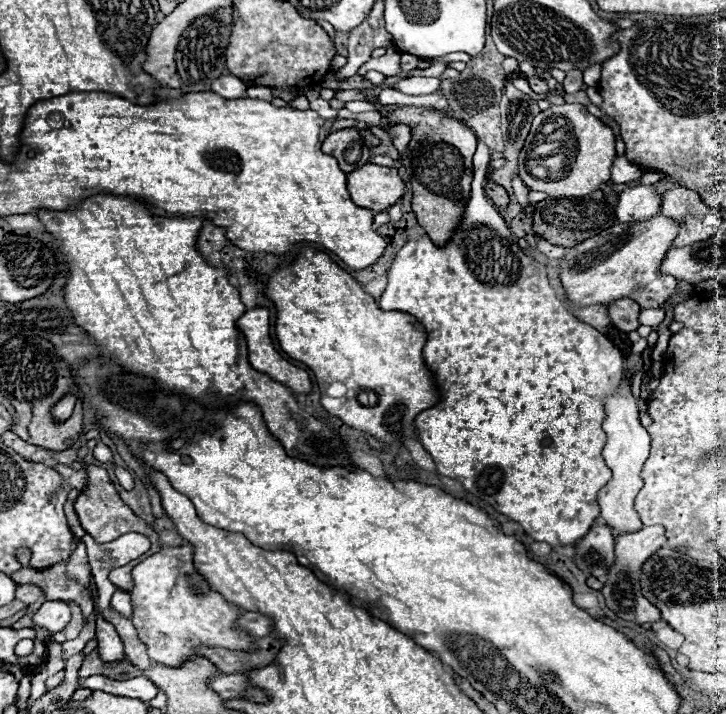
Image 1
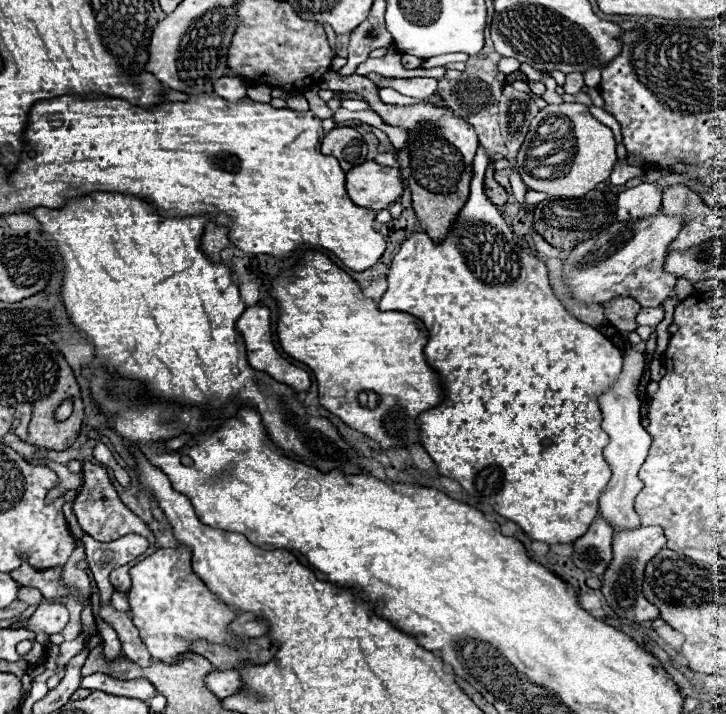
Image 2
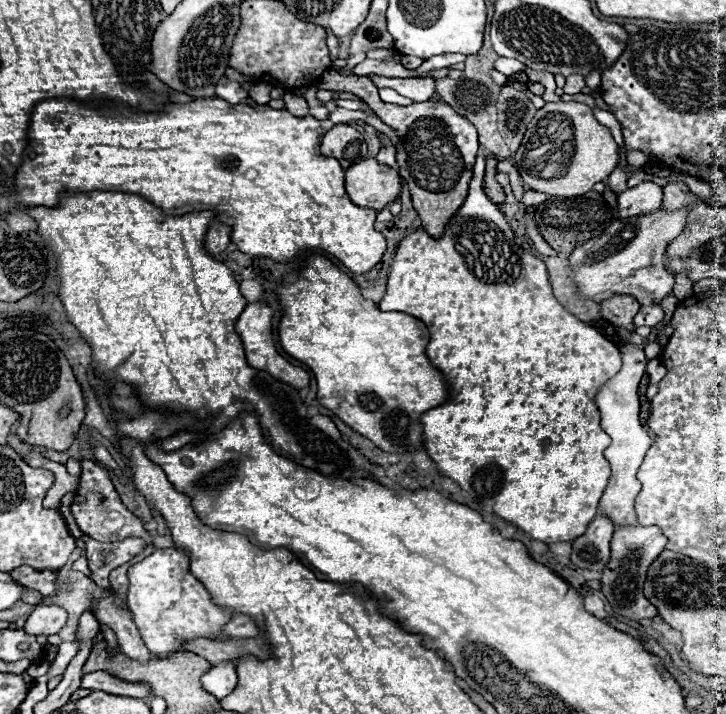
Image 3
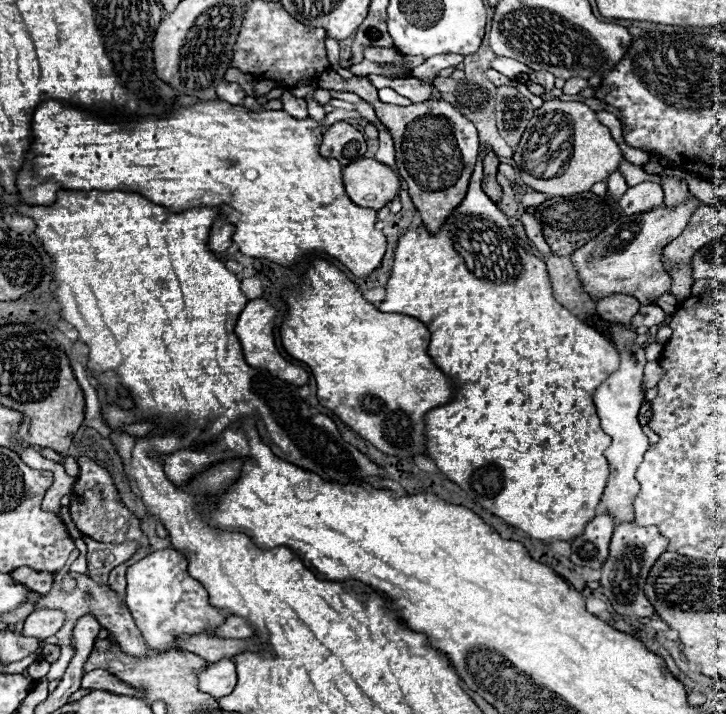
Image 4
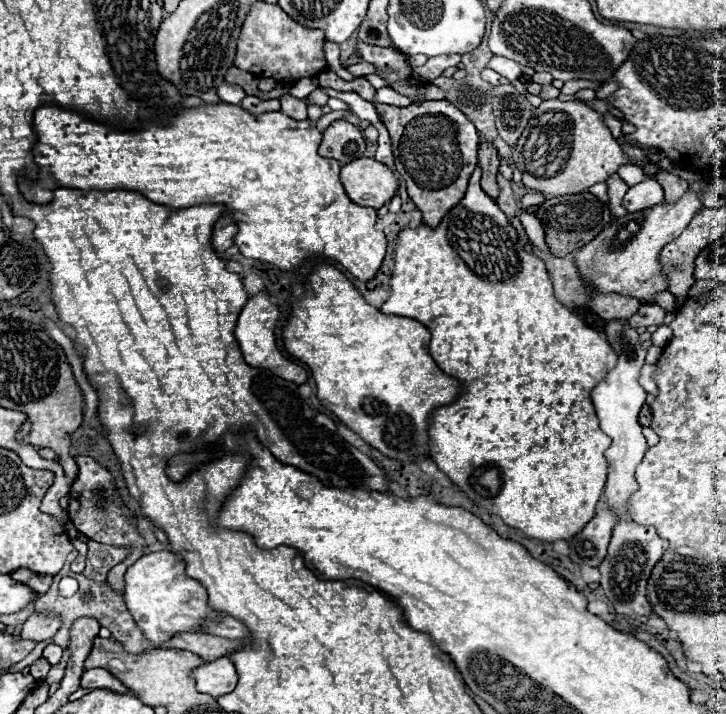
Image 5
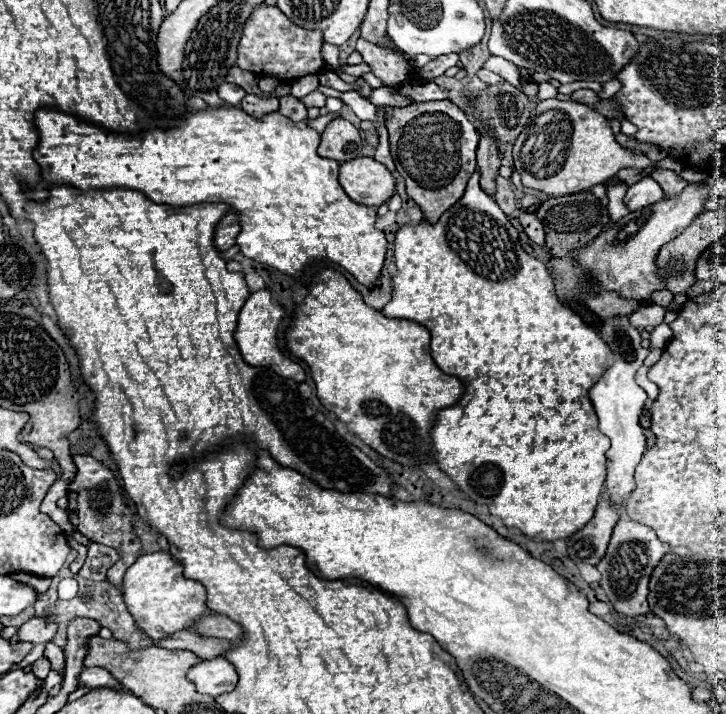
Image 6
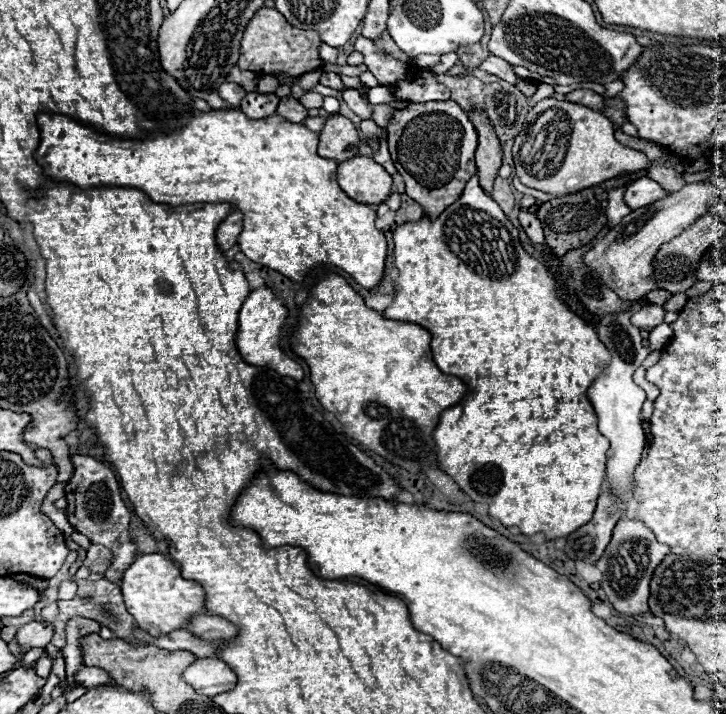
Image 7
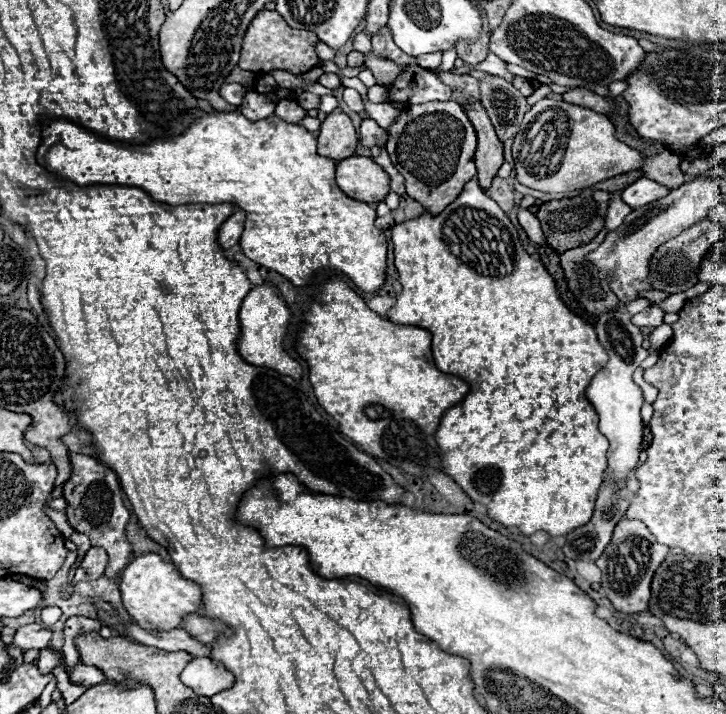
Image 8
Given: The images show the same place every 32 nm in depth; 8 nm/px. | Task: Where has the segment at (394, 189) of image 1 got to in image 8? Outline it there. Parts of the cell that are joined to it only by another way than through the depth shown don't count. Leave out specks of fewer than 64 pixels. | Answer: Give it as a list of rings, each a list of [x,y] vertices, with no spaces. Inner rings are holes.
[[[352,156],[336,166],[336,182],[354,200],[378,204],[390,192],[390,176],[366,156]]]

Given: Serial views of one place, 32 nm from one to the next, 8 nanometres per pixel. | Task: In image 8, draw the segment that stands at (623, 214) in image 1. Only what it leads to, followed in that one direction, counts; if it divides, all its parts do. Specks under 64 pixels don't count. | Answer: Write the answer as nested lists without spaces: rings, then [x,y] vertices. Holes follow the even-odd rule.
[[[640,178],[622,192],[622,200],[630,208],[640,208],[640,206],[646,206],[648,202],[654,202],[656,198],[664,198],[664,194],[668,194],[668,192],[670,190],[666,186],[662,186],[650,178]]]

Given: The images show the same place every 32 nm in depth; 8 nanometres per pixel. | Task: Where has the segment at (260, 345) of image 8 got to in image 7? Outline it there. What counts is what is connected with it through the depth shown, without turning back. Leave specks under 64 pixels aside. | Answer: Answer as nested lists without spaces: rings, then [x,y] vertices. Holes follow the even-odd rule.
[[[258,288],[252,290],[250,296],[246,298],[246,302],[240,308],[240,316],[238,316],[238,334],[236,334],[236,344],[238,350],[242,354],[242,358],[252,364],[252,366],[266,366],[272,368],[274,372],[278,372],[280,376],[288,376],[294,380],[302,380],[304,378],[304,370],[298,362],[290,360],[280,344],[280,334],[282,334],[282,324],[286,320],[286,308],[280,304],[280,300],[274,298],[270,288]]]

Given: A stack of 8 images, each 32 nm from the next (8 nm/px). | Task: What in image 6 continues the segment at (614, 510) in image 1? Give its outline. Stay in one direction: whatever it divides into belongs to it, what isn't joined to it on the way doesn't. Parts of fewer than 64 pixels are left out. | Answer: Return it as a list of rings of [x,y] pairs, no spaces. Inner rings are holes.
[[[606,318],[604,326],[600,328],[602,340],[610,346],[610,350],[616,356],[616,362],[612,368],[606,370],[606,374],[590,388],[590,400],[594,404],[594,410],[600,420],[600,430],[612,440],[610,450],[606,452],[608,458],[608,478],[606,478],[606,494],[624,508],[626,498],[636,490],[634,488],[634,468],[640,464],[642,454],[646,452],[646,438],[644,428],[640,426],[640,412],[646,402],[646,392],[636,384],[636,372],[640,370],[644,358],[648,356],[648,350],[640,346],[642,338],[634,326],[630,326],[628,318]]]

